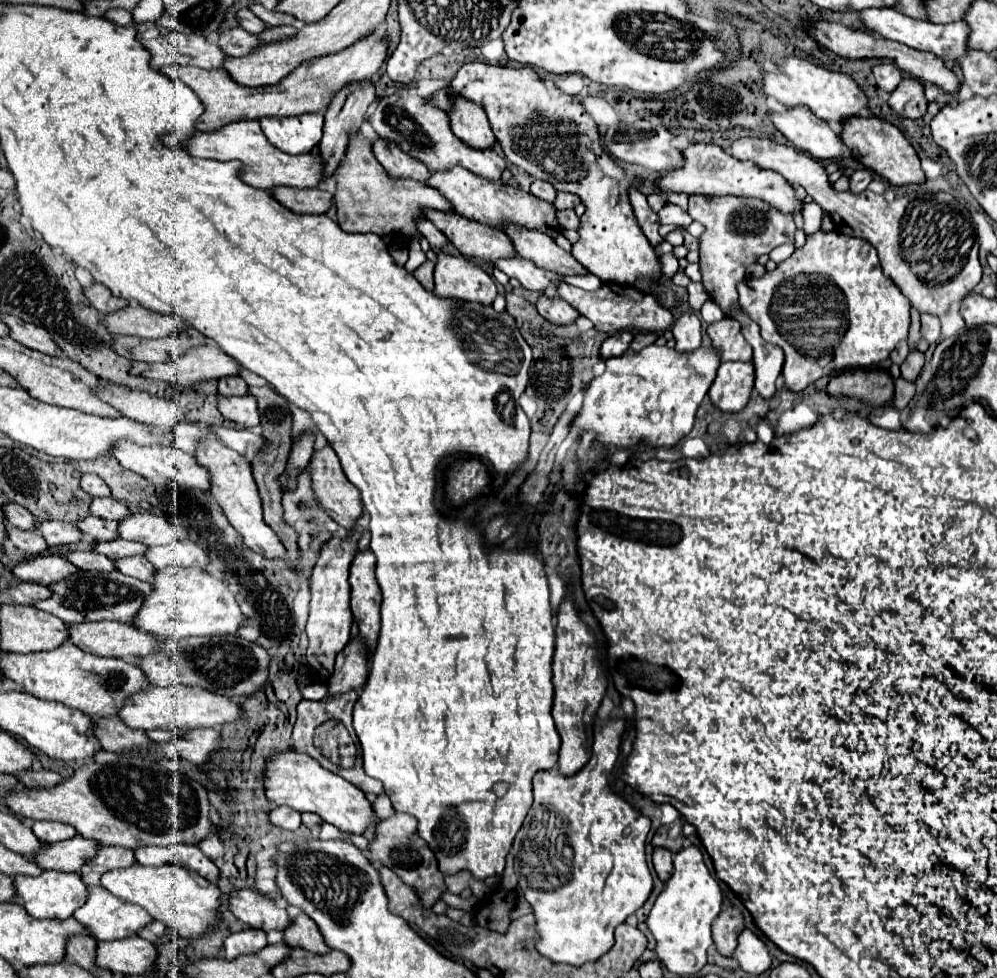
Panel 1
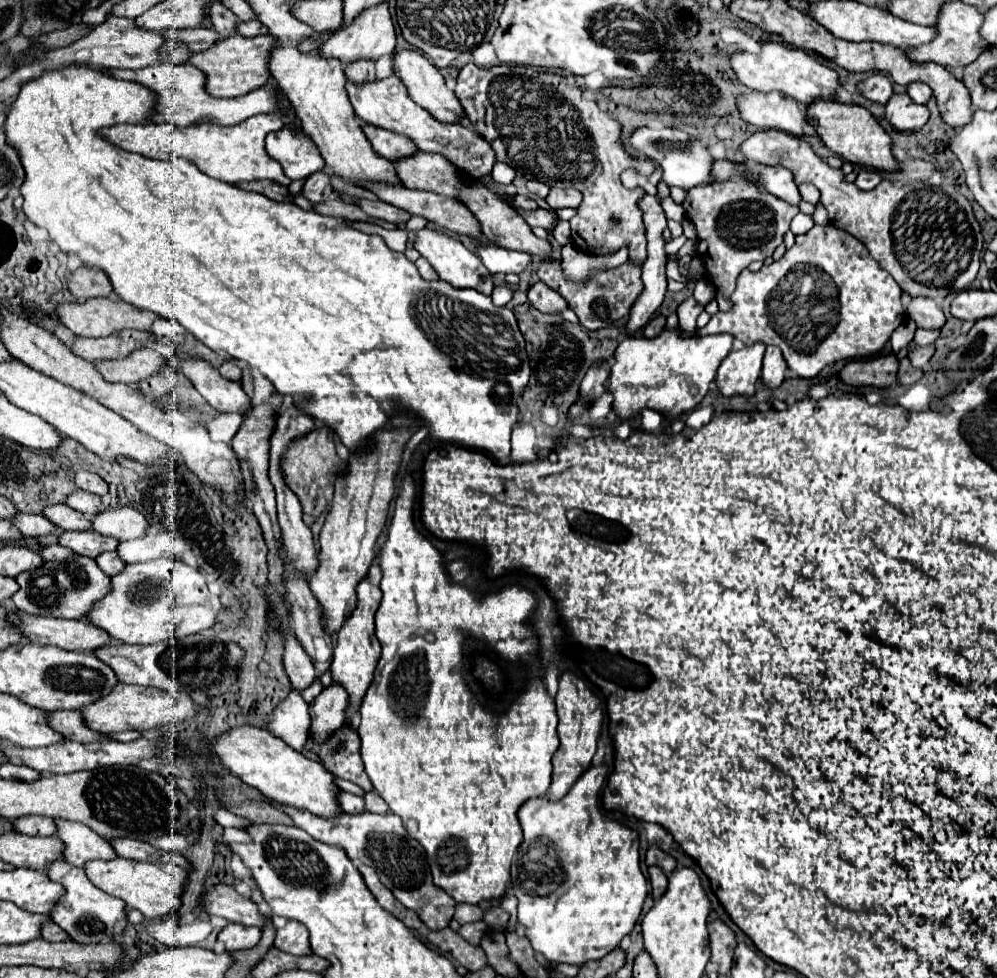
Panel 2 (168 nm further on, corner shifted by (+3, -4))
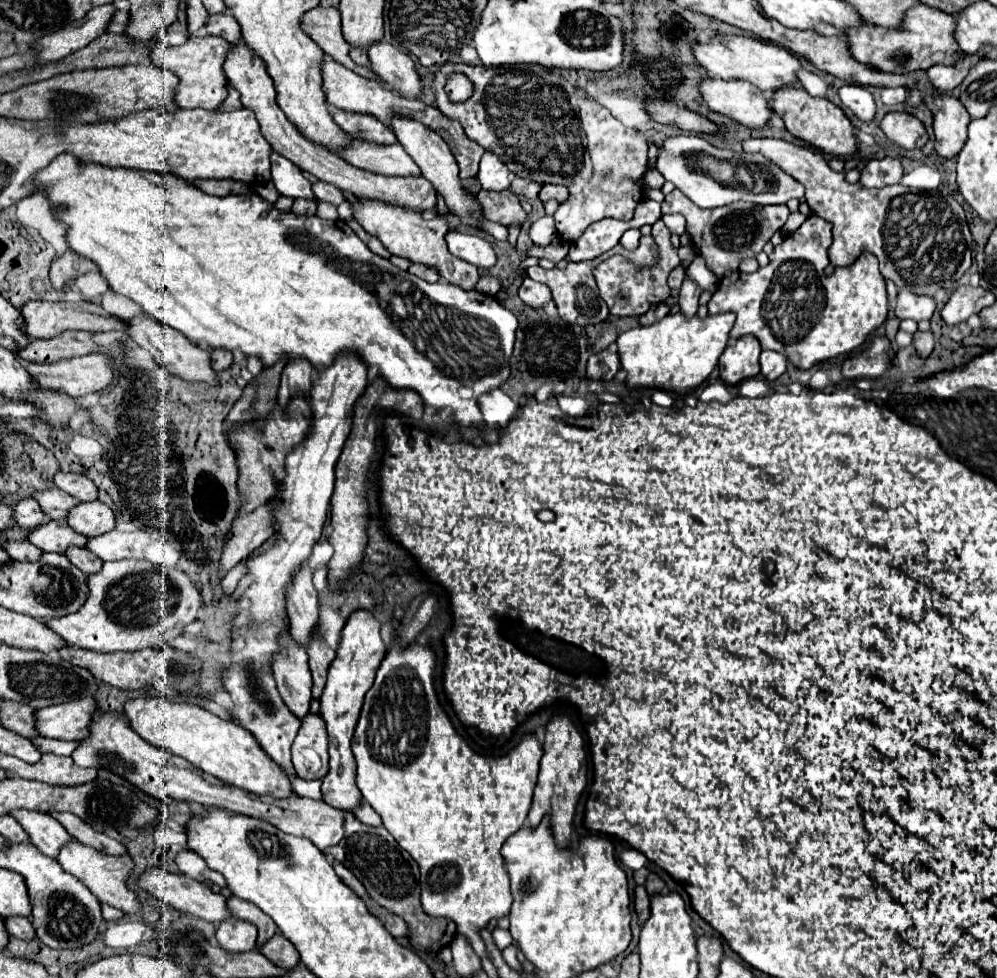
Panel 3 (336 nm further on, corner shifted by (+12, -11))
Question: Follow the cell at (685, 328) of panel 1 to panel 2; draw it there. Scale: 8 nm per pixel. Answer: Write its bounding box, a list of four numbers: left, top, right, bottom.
[677,297,703,333]

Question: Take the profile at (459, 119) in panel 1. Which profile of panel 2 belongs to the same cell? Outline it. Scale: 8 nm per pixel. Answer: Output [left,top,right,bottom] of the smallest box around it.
[393,49,465,121]

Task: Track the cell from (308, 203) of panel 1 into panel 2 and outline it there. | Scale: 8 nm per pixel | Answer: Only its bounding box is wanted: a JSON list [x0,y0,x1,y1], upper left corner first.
[237,181,293,201]

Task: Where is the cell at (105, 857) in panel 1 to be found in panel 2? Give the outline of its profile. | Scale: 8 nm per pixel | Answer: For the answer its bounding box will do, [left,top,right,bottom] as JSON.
[55,819,115,867]

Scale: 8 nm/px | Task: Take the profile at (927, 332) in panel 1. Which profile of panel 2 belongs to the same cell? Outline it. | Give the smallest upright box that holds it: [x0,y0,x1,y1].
[907,297,945,329]

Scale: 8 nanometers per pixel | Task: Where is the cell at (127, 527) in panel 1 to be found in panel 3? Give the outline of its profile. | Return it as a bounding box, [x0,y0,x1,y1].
[66,500,116,538]

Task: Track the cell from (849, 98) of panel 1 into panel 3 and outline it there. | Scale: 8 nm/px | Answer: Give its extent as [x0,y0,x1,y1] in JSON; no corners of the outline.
[694,36,802,94]

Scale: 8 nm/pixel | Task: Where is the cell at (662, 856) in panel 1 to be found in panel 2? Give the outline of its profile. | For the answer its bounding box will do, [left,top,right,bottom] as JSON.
[649,867,667,901]

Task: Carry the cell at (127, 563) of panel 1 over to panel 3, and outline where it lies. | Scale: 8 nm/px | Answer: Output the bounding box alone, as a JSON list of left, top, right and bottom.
[66,548,104,576]

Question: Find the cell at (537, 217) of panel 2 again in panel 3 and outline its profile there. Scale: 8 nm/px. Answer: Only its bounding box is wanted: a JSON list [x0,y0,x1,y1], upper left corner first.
[478,190,528,226]

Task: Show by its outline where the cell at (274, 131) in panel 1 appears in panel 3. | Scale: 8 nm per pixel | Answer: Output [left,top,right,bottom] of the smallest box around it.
[270,152,314,198]

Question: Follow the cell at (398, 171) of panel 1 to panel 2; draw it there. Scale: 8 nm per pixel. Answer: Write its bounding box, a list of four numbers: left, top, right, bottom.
[361,121,417,161]

